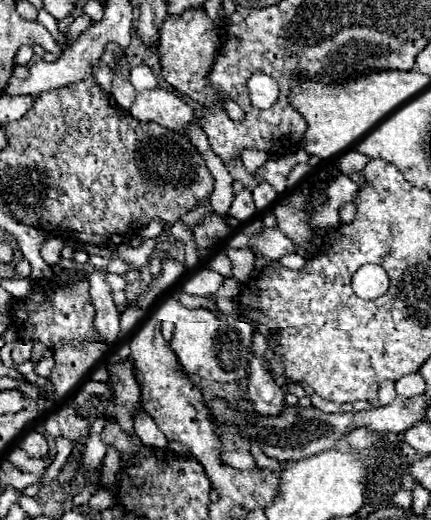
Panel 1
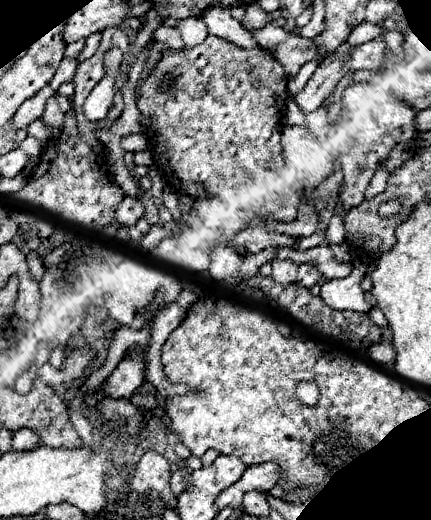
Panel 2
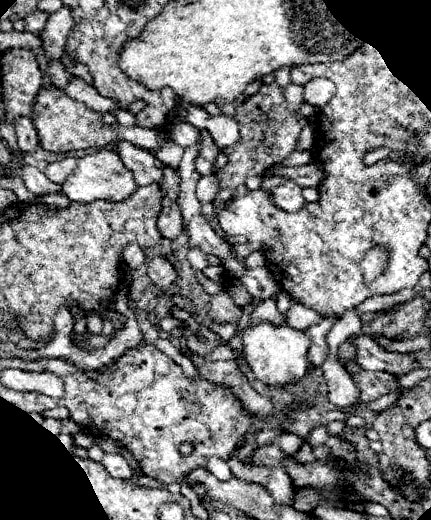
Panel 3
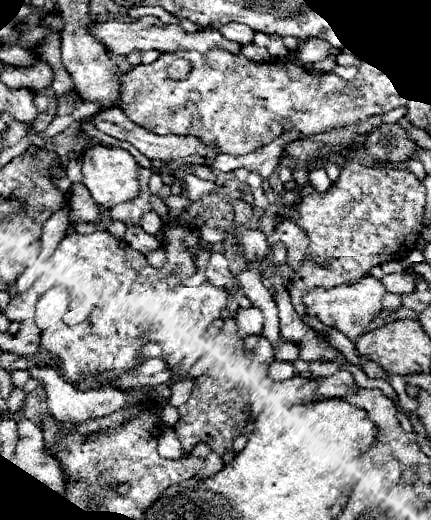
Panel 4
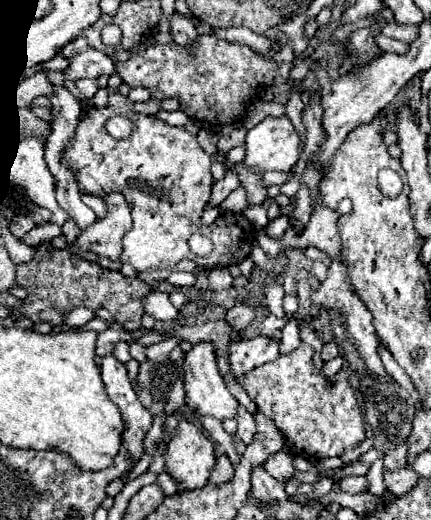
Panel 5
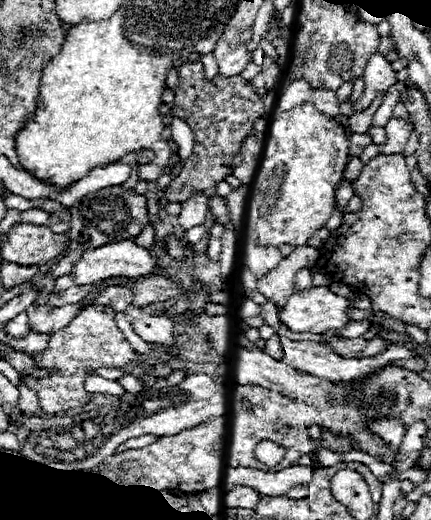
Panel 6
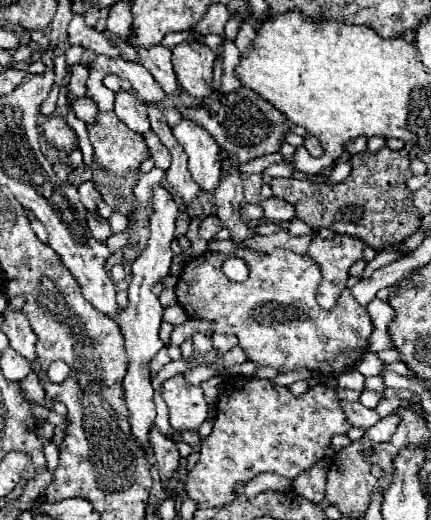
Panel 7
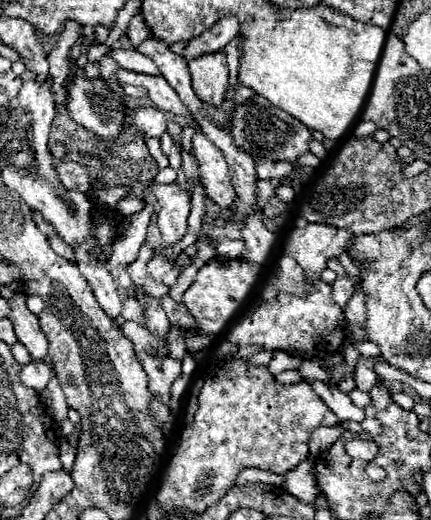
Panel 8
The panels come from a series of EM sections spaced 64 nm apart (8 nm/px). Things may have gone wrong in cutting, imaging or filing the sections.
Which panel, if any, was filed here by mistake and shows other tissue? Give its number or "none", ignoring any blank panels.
none

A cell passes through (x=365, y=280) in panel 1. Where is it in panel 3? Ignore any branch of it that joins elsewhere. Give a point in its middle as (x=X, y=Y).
(x=378, y=154)

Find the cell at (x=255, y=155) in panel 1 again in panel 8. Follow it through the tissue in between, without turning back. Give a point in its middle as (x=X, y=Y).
(x=210, y=75)

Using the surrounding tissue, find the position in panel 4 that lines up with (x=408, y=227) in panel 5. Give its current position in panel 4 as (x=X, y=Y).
(x=231, y=66)

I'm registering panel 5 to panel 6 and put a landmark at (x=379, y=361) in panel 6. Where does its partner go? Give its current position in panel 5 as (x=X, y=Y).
(x=326, y=82)

